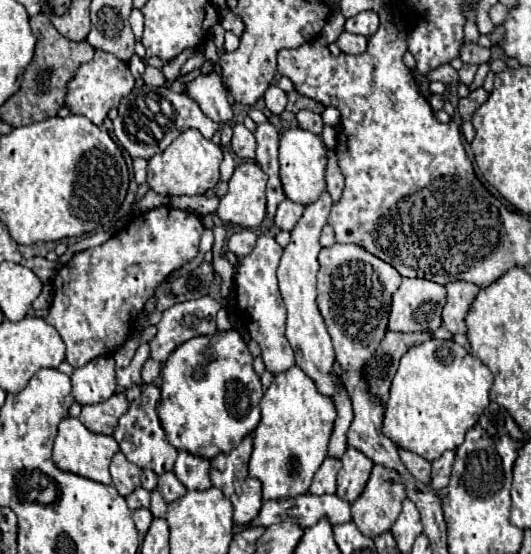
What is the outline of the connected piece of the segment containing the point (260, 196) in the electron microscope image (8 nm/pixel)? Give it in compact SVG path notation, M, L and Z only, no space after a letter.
M256 162L236 166L228 192L216 210L220 220L242 228L258 228L266 216L266 182L268 176Z

